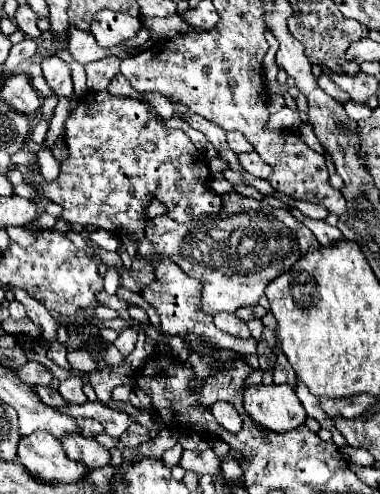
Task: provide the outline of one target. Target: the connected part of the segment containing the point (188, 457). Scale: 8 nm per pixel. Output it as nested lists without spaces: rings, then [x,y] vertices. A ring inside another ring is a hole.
[[[207,449],[207,451],[201,451],[201,453],[195,453],[195,451],[183,451],[183,457],[179,461],[179,465],[187,471],[195,471],[197,475],[217,475],[221,473],[221,457],[217,457],[213,453],[213,449]]]

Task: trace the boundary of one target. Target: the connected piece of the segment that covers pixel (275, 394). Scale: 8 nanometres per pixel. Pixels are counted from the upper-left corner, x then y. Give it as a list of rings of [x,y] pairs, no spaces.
[[[287,383],[251,385],[243,391],[243,397],[245,413],[261,429],[285,433],[305,423],[305,409]]]

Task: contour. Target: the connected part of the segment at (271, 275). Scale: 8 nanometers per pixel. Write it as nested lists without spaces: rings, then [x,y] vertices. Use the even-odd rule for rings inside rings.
[[[223,195],[219,213],[199,215],[187,225],[171,221],[171,217],[147,219],[145,237],[153,243],[159,255],[171,257],[185,275],[201,281],[201,311],[209,315],[227,311],[235,313],[241,307],[255,305],[265,287],[283,271],[299,261],[299,251],[319,247],[313,233],[299,223],[287,209],[271,207],[265,201]]]

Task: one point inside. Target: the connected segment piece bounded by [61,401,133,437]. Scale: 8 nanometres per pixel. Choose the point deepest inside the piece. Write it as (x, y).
(115, 422)

